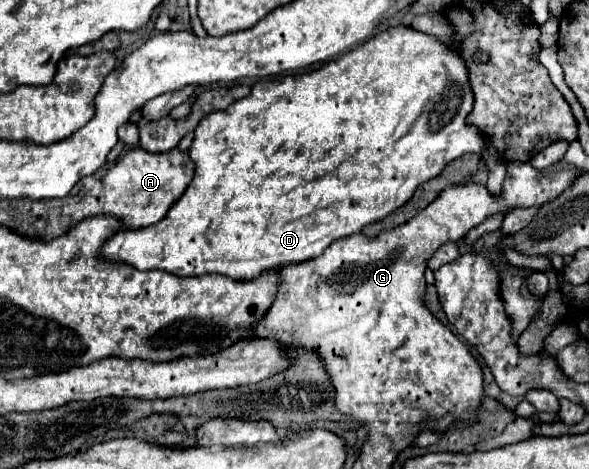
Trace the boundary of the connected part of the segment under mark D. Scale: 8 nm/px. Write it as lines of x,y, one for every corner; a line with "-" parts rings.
393,26
377,36
369,38
363,46
353,48
351,52
339,56
337,60
327,62
319,70
311,70
305,74
295,76
281,76
273,80
263,80
253,84
251,94
239,102
233,102
227,110
213,112
205,116
197,130
195,140
189,148
191,160
195,162
195,178
187,186
185,194
179,202
171,206
167,216
147,228
139,230
121,230
117,232
105,246
103,256
107,260
127,262
139,270
167,270
175,276
201,276
201,274
221,274
233,280
251,280
259,276
263,270
279,268
291,262
305,262
325,252
325,248
345,236
351,236
363,230
367,224
377,222
403,206
419,184
435,178
449,162
465,156
465,154
481,154
483,150
483,136
475,126
467,126
465,118
473,108
473,92
469,86
467,68
461,56
451,50
447,44
441,44
437,38
423,34
411,26

